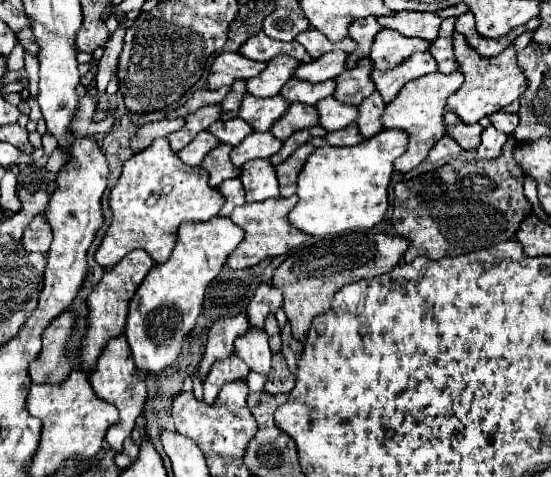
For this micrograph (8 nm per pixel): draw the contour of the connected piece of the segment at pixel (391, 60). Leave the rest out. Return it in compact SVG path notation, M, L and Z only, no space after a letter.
M381 30L377 32L369 58L373 62L375 70L389 70L401 64L405 58L409 58L415 52L427 52L429 42L421 38L405 38L397 32Z

